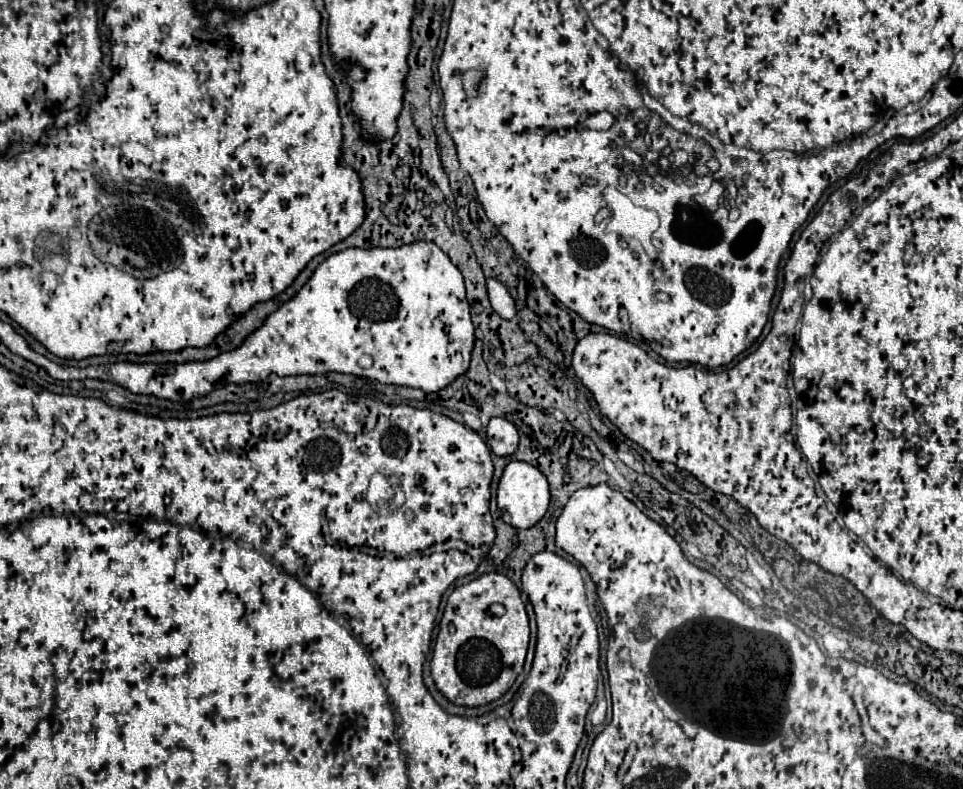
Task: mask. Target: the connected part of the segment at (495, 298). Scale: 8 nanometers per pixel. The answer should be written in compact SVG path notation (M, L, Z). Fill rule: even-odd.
M487 280L487 292L489 292L489 300L491 300L491 306L493 310L505 318L505 320L511 320L515 314L517 314L517 308L515 308L515 302L513 298L509 296L507 288L497 282L497 280Z

